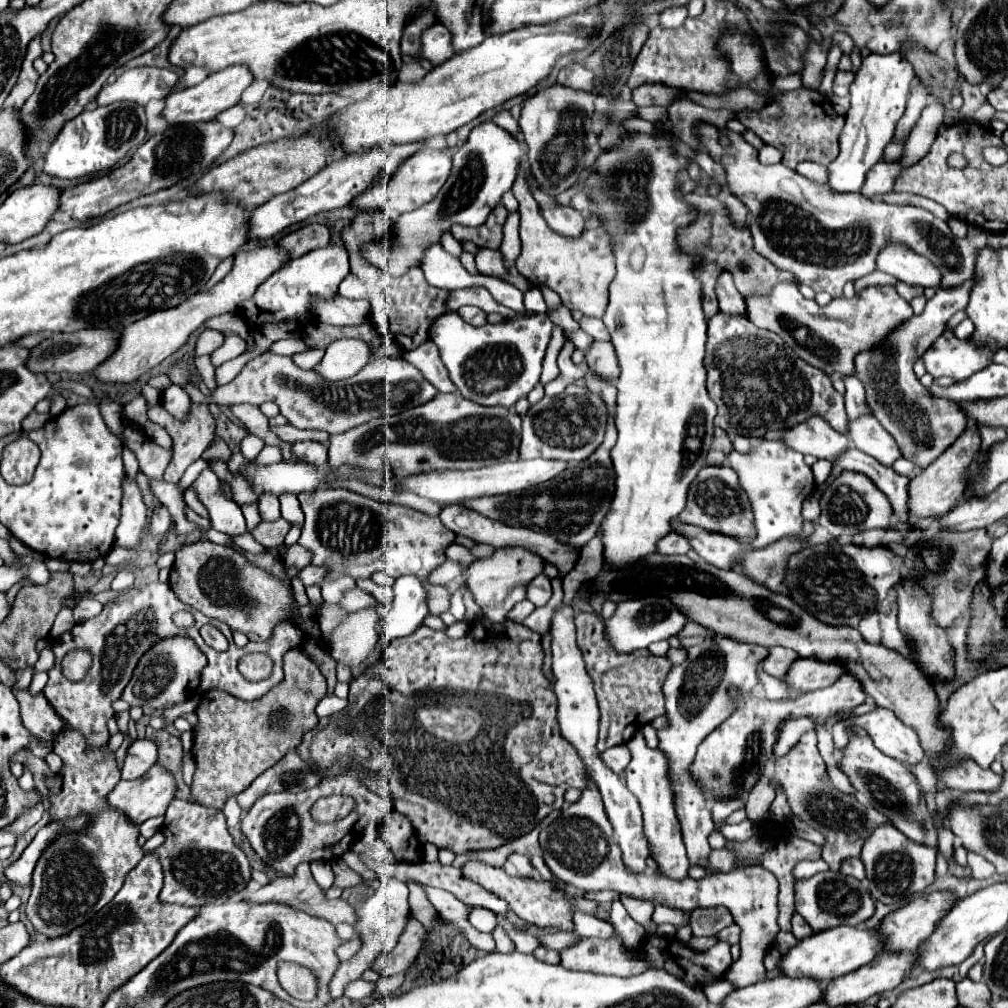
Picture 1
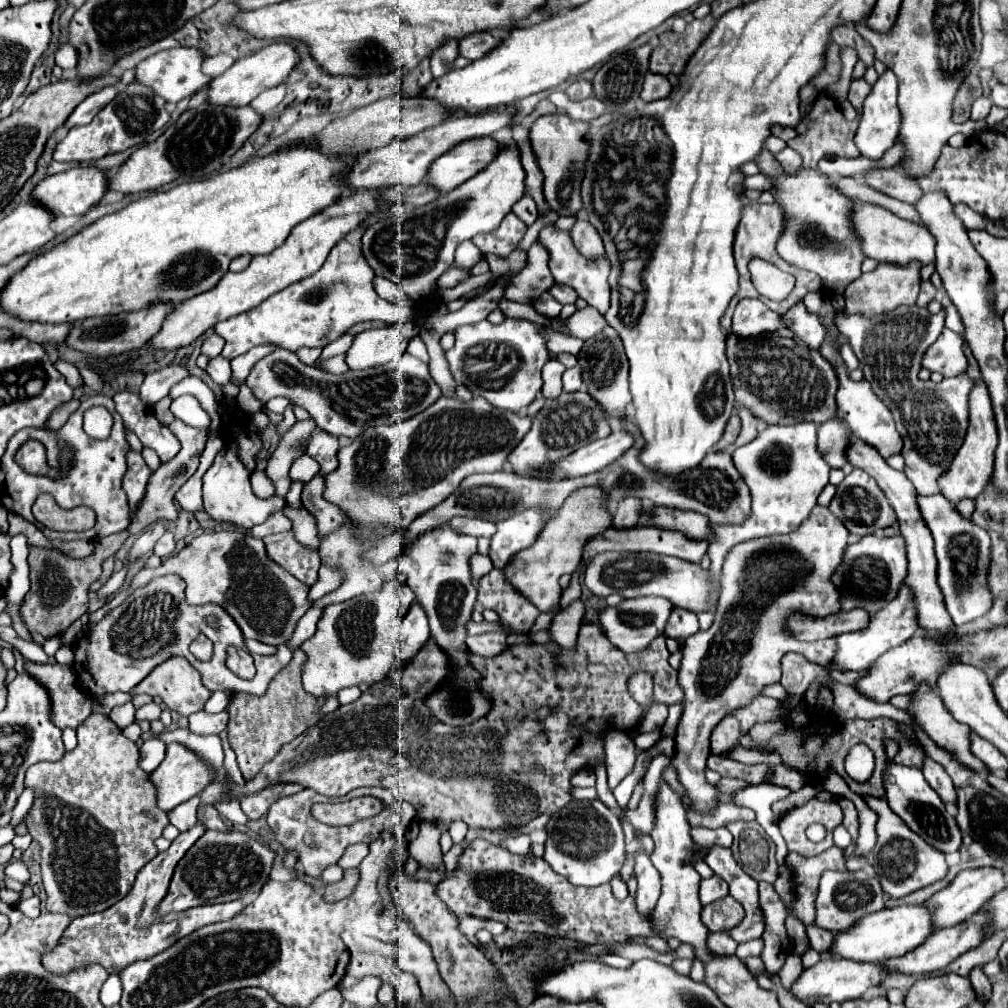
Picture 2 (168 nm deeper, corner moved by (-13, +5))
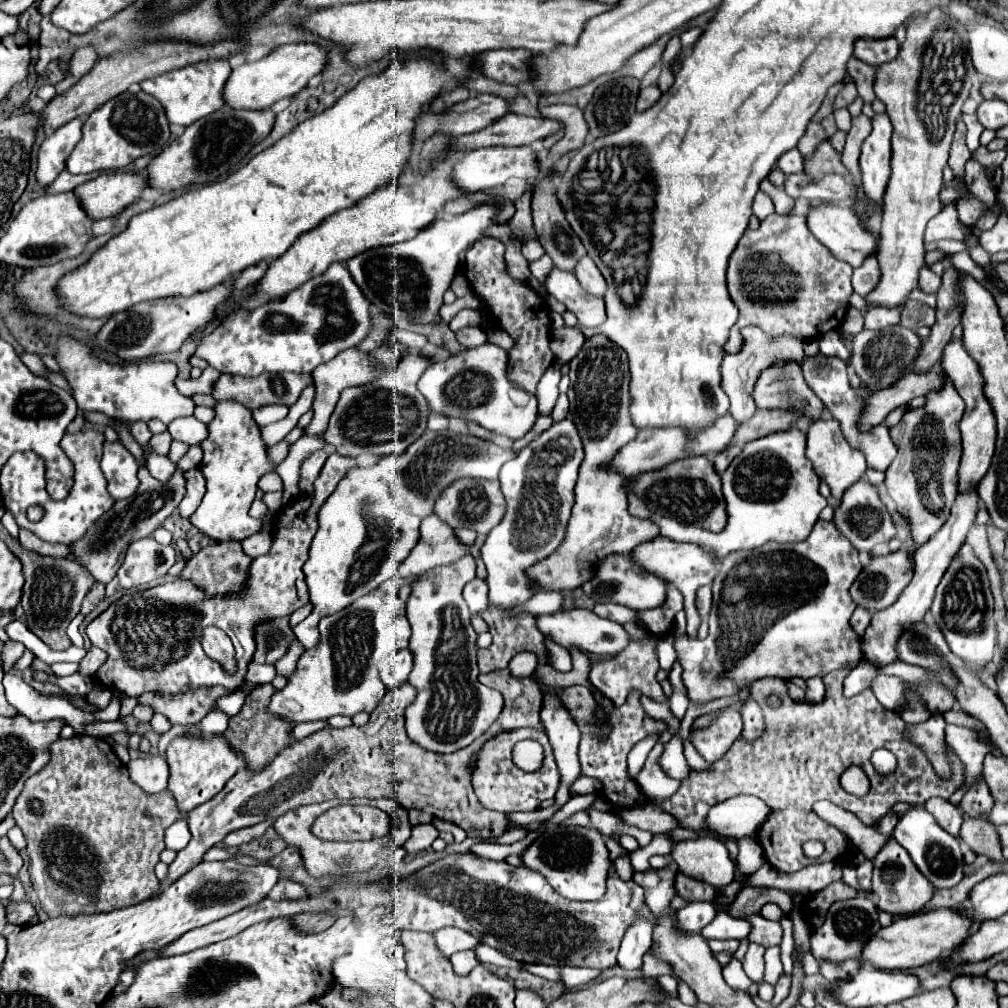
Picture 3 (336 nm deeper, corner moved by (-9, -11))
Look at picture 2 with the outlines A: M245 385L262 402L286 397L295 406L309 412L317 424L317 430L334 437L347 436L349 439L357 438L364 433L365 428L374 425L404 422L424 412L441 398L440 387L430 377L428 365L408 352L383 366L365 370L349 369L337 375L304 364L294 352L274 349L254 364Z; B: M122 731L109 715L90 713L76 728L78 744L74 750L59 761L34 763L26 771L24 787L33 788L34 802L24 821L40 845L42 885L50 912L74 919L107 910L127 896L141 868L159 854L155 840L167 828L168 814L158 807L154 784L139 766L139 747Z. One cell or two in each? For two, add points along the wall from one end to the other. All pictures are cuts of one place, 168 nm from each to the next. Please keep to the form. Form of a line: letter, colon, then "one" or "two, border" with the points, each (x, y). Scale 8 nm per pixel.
A: one
B: one

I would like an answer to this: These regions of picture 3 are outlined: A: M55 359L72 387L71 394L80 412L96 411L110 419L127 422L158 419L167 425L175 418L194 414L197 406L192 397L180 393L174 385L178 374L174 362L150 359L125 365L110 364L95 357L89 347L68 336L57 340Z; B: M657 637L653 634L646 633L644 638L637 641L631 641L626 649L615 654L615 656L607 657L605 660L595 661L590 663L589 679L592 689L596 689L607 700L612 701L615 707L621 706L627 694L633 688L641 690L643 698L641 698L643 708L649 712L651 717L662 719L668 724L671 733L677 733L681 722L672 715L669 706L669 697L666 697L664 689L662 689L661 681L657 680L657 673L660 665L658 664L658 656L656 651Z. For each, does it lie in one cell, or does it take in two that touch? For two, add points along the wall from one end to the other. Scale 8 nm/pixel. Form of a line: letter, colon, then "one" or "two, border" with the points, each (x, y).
A: one
B: two, border (643, 695), (655, 701), (668, 703)

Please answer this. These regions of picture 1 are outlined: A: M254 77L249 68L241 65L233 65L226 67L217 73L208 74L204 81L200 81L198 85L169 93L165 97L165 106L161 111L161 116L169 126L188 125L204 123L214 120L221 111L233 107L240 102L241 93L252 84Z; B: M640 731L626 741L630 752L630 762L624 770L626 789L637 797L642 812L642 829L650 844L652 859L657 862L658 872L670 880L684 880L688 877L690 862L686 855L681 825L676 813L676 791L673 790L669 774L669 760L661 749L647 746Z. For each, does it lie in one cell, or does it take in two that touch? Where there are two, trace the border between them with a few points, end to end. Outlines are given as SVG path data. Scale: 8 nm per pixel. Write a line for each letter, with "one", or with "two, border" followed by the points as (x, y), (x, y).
A: one
B: one

